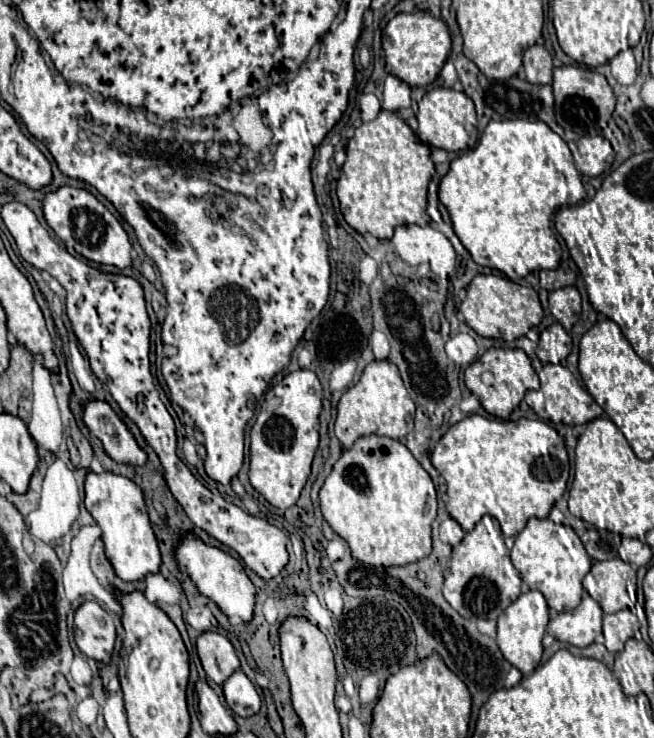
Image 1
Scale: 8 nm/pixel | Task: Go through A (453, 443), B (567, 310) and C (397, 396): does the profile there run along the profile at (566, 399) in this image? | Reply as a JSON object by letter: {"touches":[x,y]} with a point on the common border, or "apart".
{"A":{"touches":[545,421]},"B":"apart","C":"apart"}

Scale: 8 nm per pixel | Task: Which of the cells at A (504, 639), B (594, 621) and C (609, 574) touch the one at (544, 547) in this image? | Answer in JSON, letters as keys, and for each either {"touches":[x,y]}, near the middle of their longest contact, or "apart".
{"A":{"touches":[541,593]},"B":{"touches":[574,607]},"C":{"touches":[584,576]}}

